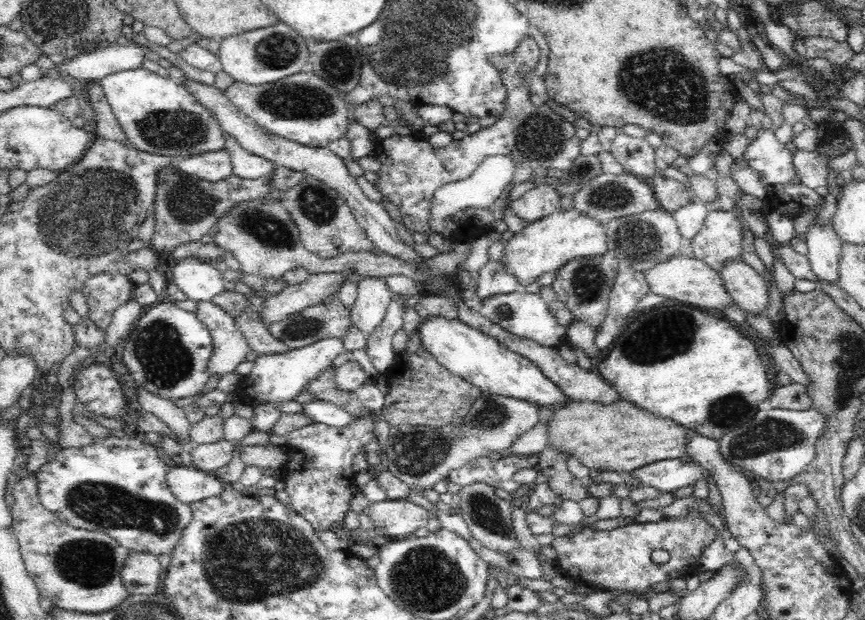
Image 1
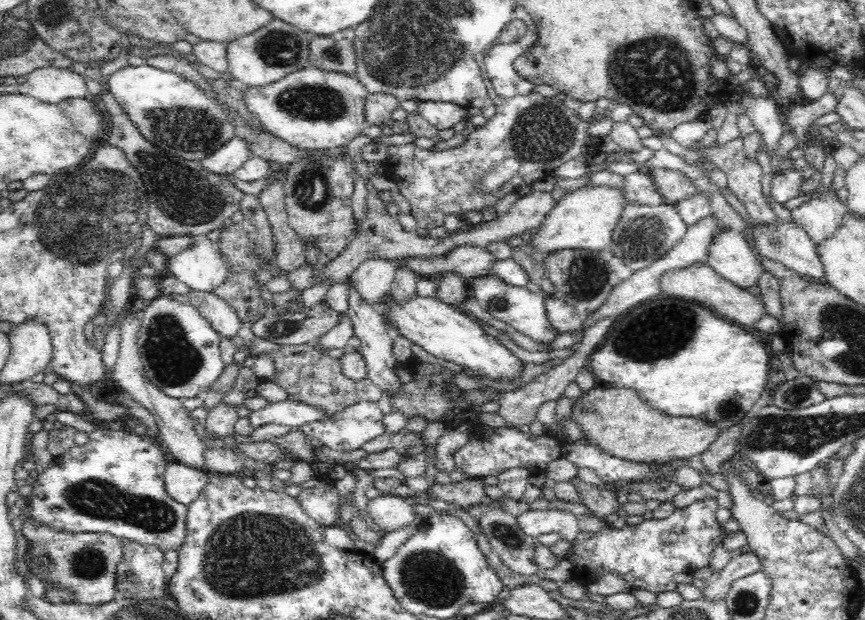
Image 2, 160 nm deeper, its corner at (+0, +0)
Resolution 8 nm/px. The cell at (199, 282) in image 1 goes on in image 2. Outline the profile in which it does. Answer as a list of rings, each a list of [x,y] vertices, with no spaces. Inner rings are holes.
[[[194,236],[194,244],[170,257],[166,267],[166,272],[172,277],[186,283],[190,289],[204,293],[210,293],[224,284],[229,274],[218,241],[208,237]]]

